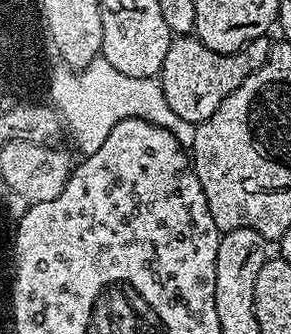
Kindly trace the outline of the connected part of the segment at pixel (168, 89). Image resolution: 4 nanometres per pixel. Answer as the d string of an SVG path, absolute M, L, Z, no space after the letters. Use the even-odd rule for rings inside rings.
M196 36L175 37L168 48L168 56L164 56L160 75L164 100L168 100L172 112L176 112L176 116L181 116L184 120L195 124L208 120L212 116L212 112L216 112L216 108L220 108L220 104L224 104L224 100L229 94L236 92L236 88L240 88L240 84L244 84L244 80L248 80L248 76L252 76L252 72L256 72L256 68L260 68L260 64L264 64L264 60L268 60L271 45L269 37L257 38L244 44L242 50L231 54L221 54L212 52L212 48L208 48Z

